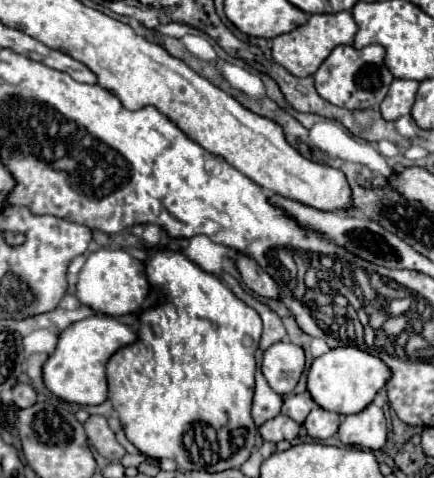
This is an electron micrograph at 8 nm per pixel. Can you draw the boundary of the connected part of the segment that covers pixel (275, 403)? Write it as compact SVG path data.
M257 370L255 396L253 396L253 408L251 408L251 416L255 424L261 426L263 422L275 418L281 412L281 406L283 406L283 398L269 388L267 380L263 380L263 374Z

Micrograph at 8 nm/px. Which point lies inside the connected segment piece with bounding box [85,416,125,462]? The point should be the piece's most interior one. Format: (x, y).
(100, 435)

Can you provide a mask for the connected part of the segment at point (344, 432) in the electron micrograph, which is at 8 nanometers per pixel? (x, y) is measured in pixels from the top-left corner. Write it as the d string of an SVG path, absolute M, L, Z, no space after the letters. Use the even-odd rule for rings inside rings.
M369 404L359 414L345 416L337 438L347 446L361 446L369 450L381 450L387 440L387 422L383 410Z

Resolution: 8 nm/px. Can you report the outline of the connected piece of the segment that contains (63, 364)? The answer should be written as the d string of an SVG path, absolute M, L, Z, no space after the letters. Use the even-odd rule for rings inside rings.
M89 316L67 326L59 334L57 348L43 364L43 382L47 390L61 400L81 406L105 402L107 378L103 368L111 358L111 352L115 352L115 348L123 348L123 344L131 344L131 340L135 340L135 330L111 316Z

